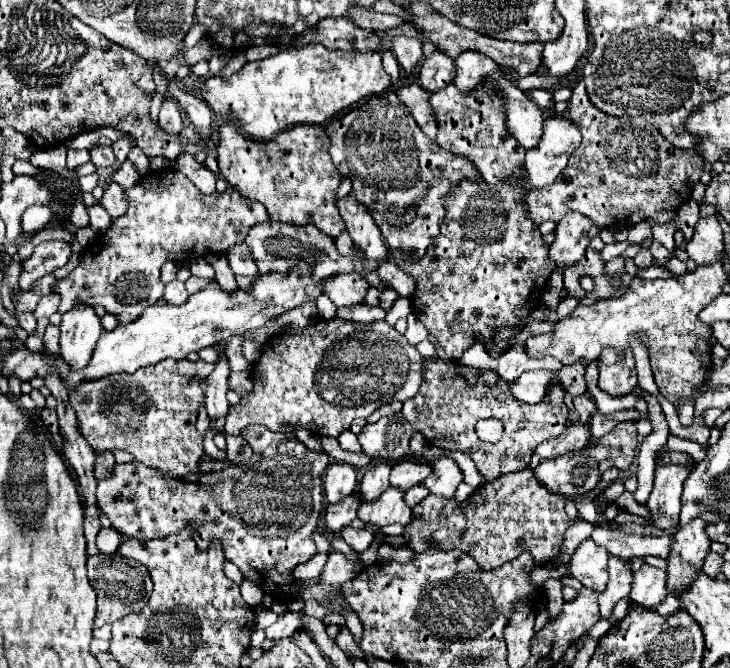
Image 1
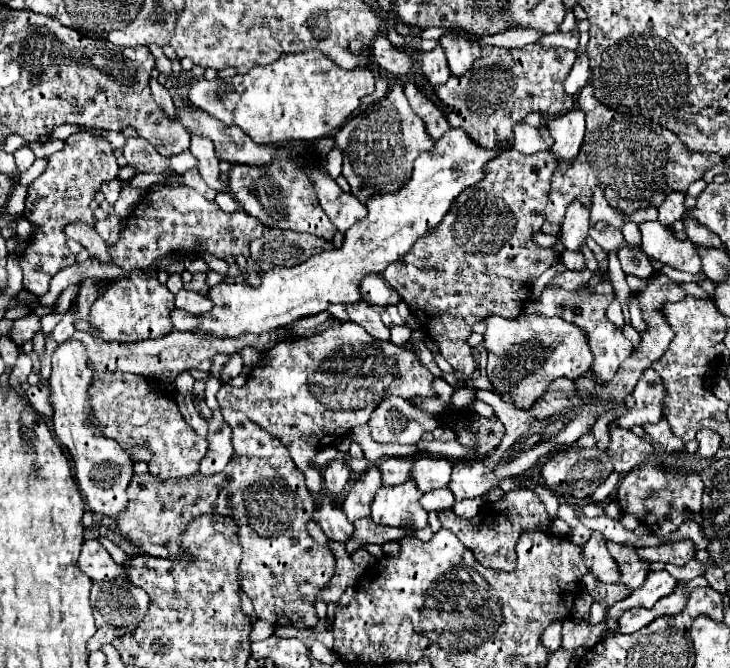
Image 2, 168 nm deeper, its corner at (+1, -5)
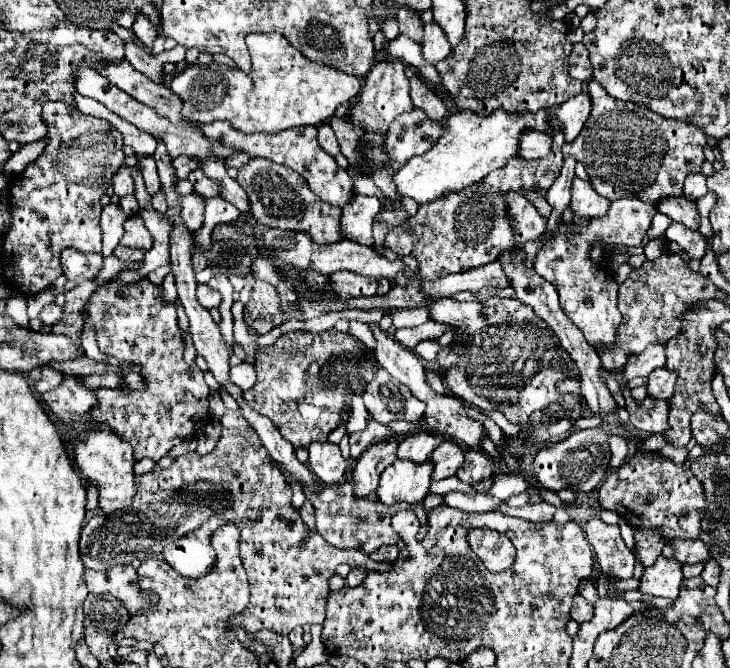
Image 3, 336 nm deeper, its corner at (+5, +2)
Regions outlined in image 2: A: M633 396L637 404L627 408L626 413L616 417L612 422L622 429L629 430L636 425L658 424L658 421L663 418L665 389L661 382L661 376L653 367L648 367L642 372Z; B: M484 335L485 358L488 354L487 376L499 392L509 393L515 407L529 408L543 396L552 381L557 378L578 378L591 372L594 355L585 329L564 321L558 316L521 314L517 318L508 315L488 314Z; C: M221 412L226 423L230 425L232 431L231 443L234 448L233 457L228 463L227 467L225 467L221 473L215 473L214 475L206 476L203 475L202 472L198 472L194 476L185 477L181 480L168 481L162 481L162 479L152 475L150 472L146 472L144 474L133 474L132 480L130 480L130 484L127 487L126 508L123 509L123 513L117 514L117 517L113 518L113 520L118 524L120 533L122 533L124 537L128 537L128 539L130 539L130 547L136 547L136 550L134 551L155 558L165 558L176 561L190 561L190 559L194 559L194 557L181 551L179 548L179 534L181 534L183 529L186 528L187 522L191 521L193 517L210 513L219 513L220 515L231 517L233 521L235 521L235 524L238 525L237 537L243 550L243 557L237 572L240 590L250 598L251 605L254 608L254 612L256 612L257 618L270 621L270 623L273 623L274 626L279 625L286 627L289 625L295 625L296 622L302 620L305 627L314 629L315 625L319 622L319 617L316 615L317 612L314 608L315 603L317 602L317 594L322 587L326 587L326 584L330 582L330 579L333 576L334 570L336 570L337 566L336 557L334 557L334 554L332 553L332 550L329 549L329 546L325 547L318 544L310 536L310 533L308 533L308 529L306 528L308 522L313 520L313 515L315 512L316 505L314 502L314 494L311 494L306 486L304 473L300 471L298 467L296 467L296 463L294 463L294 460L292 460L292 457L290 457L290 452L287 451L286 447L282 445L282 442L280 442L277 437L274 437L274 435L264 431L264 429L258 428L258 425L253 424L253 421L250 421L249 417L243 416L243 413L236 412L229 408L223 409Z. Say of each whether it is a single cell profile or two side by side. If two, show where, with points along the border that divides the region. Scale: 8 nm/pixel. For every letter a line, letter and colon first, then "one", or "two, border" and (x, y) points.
A: one
B: one
C: one

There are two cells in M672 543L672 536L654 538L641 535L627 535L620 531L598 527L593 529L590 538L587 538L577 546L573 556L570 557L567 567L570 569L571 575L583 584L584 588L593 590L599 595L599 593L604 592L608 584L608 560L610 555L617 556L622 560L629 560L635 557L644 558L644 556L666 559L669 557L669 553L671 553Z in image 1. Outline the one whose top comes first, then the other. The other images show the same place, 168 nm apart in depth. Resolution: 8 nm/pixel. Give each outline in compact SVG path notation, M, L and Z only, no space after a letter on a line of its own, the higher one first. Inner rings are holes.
M595 528L591 539L596 544L607 548L609 555L617 556L622 560L631 558L644 558L644 556L655 556L666 559L671 553L673 543L672 536L660 536L654 538L641 535L627 535L620 531L608 528Z
M590 537L577 546L567 567L584 588L599 595L608 584L609 557L607 548L596 544Z

